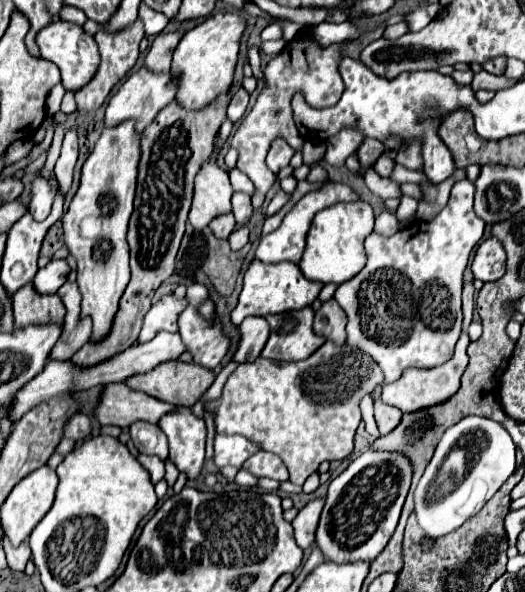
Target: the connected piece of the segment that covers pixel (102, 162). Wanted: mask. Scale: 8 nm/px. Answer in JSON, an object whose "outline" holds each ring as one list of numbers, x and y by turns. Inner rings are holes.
{"outline":[[126,121,114,129,104,129,94,151,82,167,80,189,74,195,68,213,62,217,64,245,78,263,78,289,82,293,82,315,90,315,94,321,92,341,102,339,112,325,112,317,118,311,118,301,130,281,128,267,128,243,126,229,132,213,136,169,140,159,140,137,134,133,134,121],[86,217,102,217,104,231,100,237,84,237,80,223]]}

